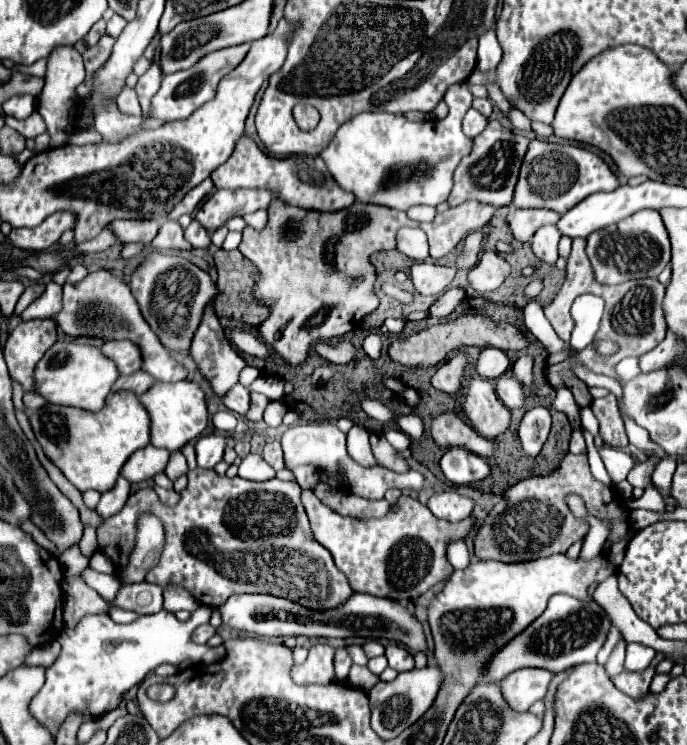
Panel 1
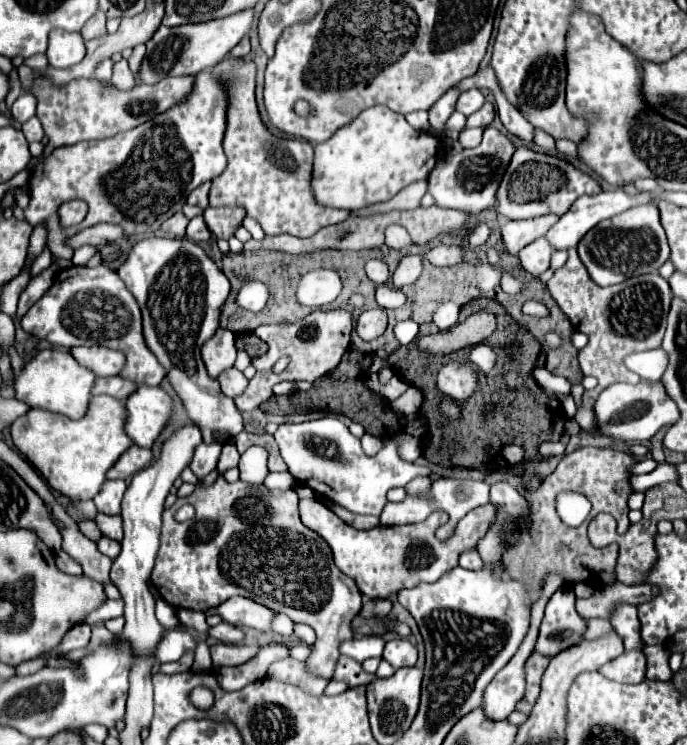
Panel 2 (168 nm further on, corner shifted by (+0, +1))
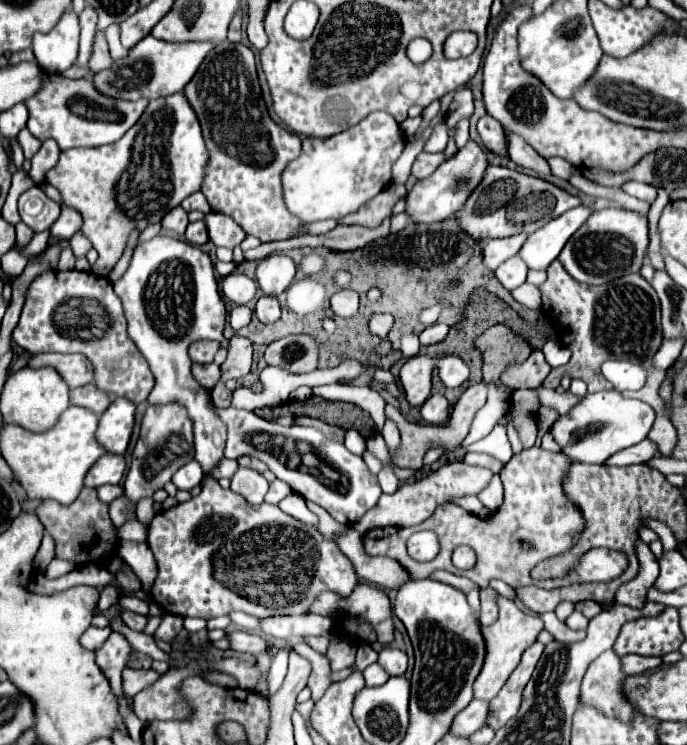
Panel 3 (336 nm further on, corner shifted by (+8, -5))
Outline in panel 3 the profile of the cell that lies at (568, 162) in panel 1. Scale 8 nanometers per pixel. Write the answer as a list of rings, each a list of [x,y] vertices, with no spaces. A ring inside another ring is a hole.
[[[489,165],[483,181],[471,193],[465,207],[455,217],[459,219],[463,231],[467,231],[477,241],[483,241],[489,237],[511,237],[517,233],[533,233],[551,219],[559,217],[561,213],[577,205],[581,205],[581,199],[577,195],[571,195],[565,189],[545,179],[531,177],[503,165]],[[535,193],[547,193],[547,195],[535,195]]]

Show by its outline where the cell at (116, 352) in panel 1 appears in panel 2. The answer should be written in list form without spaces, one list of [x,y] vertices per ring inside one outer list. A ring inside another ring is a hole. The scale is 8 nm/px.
[[[71,347],[71,355],[79,365],[91,369],[97,377],[117,375],[123,367],[123,353],[107,347]]]

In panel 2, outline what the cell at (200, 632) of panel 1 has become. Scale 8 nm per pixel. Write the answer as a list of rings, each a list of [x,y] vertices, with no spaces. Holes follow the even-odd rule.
[[[219,623],[217,627],[211,627],[209,635],[215,637],[217,641],[221,641],[221,643],[233,643],[233,645],[243,643],[243,639],[245,639],[245,633],[239,627],[233,627],[233,625],[227,625],[227,623]]]

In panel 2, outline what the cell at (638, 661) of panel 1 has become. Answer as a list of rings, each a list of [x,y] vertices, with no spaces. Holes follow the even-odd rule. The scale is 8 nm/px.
[[[619,603],[611,613],[609,621],[613,629],[623,637],[625,649],[643,649],[639,643],[639,619],[637,619],[637,607],[629,603]]]

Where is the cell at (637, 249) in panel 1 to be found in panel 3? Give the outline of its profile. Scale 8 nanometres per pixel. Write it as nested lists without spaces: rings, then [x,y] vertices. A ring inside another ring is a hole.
[[[609,207],[595,211],[585,221],[585,225],[563,247],[559,261],[573,279],[587,285],[605,285],[625,273],[639,273],[647,257],[647,247],[649,247],[647,217],[629,209]]]

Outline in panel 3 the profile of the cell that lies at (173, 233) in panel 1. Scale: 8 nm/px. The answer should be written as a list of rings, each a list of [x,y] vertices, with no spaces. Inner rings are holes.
[[[181,207],[171,209],[171,211],[163,217],[163,221],[161,221],[163,229],[173,231],[173,233],[175,233],[175,235],[179,235],[179,237],[183,237],[187,223],[189,223],[189,221],[187,221],[187,211],[183,211]]]

